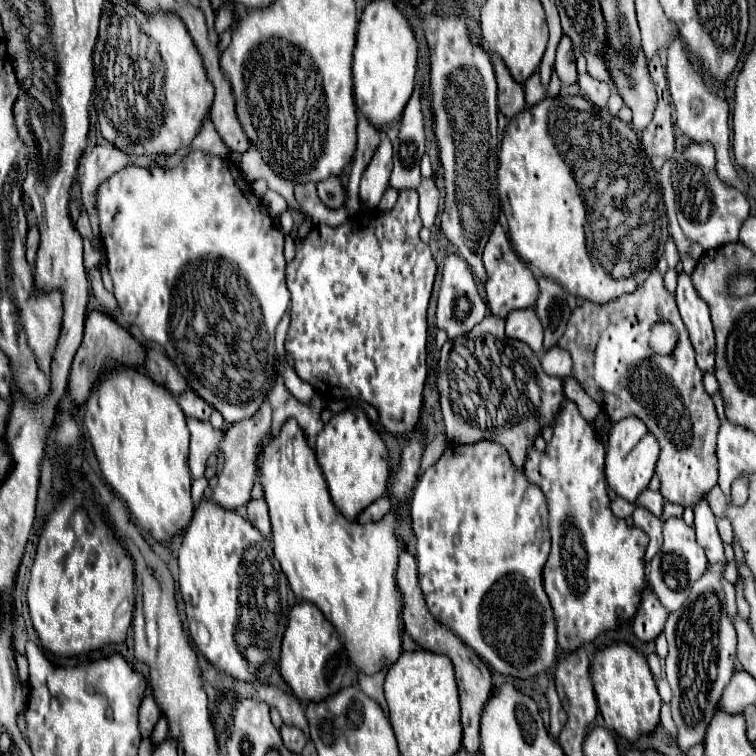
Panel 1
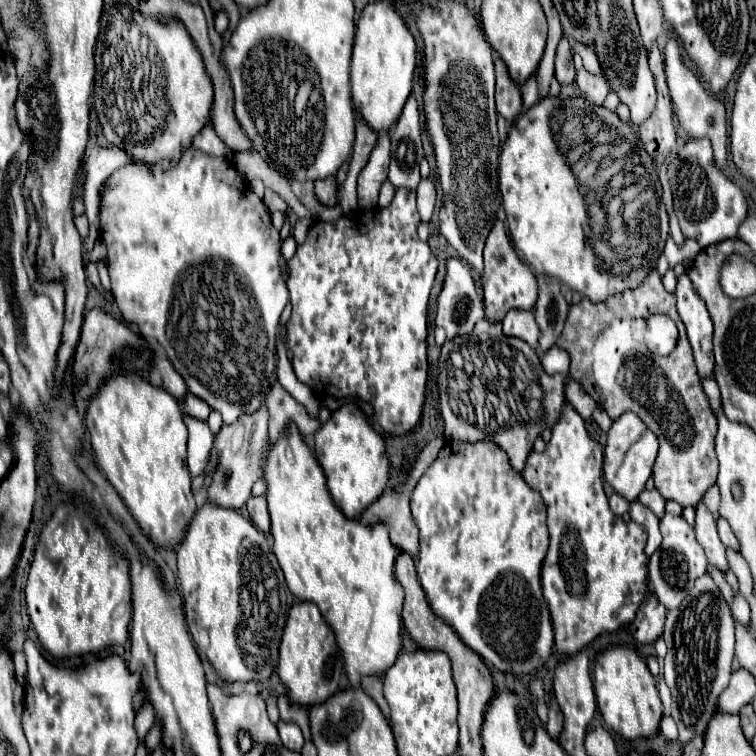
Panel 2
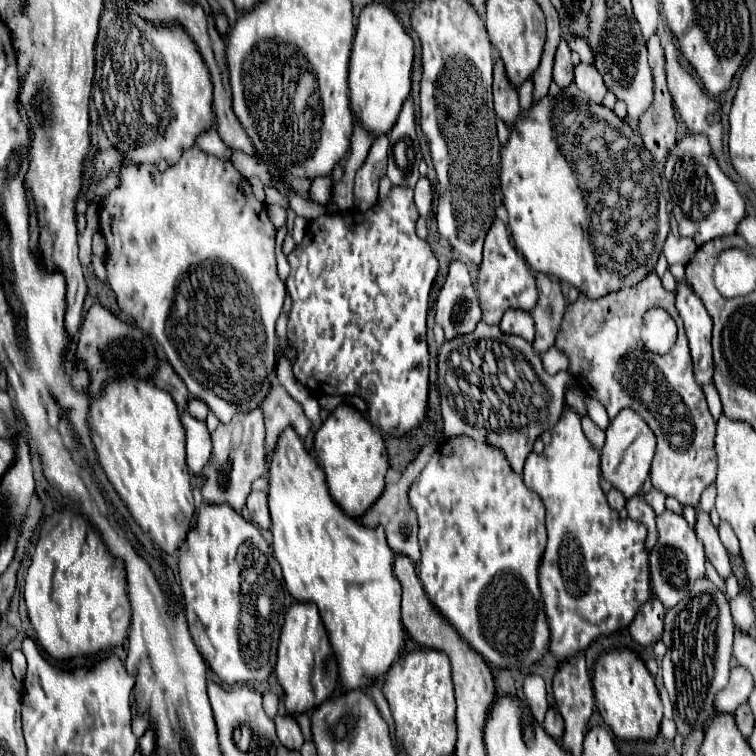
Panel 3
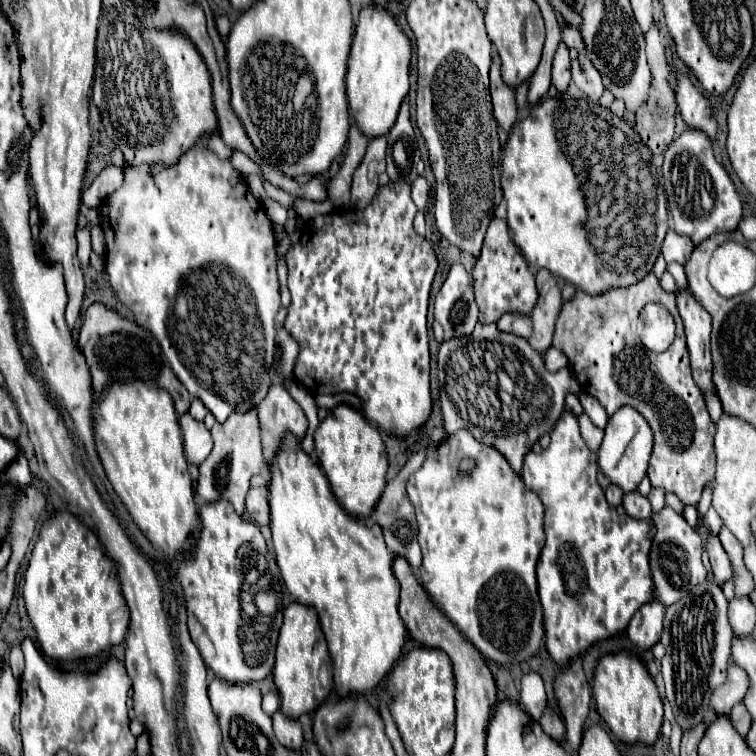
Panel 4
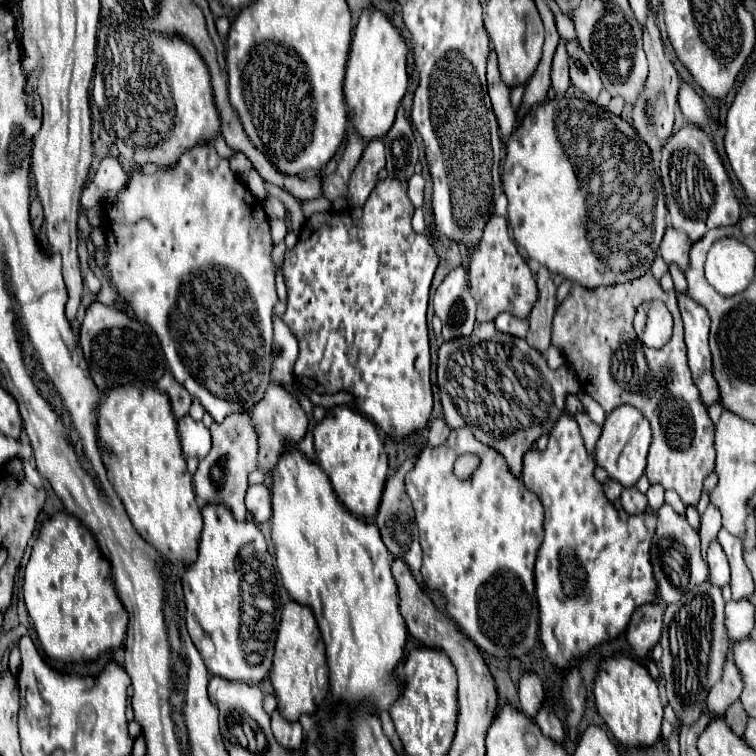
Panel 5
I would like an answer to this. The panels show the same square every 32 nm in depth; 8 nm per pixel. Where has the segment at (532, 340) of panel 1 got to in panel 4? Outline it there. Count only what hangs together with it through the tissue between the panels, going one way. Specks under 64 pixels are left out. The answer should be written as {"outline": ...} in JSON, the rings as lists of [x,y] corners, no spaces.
{"outline":[[[506,312],[506,314],[498,320],[498,330],[516,334],[516,336],[522,336],[522,338],[528,340],[528,336],[532,336],[532,324],[530,324],[530,322],[532,322],[530,316]]]}

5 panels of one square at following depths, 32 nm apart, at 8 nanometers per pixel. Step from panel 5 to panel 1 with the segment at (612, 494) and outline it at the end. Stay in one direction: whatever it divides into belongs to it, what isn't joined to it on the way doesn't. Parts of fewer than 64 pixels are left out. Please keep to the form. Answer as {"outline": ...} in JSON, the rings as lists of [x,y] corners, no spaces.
{"outline":[[[616,498],[616,500],[612,502],[612,512],[614,512],[618,518],[632,518],[632,512],[634,512],[634,510],[636,510],[634,504],[630,504],[630,502],[622,500],[622,498]]]}

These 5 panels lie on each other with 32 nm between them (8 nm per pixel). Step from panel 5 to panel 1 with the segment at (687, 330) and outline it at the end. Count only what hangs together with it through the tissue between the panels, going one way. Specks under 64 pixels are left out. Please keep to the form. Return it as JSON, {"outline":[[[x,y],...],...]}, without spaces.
{"outline":[[[686,272],[678,274],[676,302],[678,302],[680,316],[690,332],[690,340],[696,350],[698,366],[702,372],[708,372],[710,368],[714,368],[714,356],[716,356],[710,312],[708,312],[708,306],[704,304],[704,300],[700,300],[690,274],[686,274]]]}

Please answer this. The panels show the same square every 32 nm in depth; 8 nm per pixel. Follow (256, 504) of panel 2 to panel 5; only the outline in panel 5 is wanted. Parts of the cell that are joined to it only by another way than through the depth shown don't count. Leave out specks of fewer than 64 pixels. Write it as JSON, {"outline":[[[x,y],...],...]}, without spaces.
{"outline":[[[256,484],[248,488],[246,508],[254,522],[264,524],[270,520],[270,490],[264,484]]]}

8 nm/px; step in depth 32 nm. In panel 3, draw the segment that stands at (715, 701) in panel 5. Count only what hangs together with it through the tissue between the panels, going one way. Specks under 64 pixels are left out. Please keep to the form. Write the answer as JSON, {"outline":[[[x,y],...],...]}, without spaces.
{"outline":[[[742,666],[732,668],[728,686],[716,694],[716,710],[728,712],[728,714],[736,712],[736,708],[740,704],[748,702],[748,696],[750,696],[752,690],[754,690],[752,676]]]}

